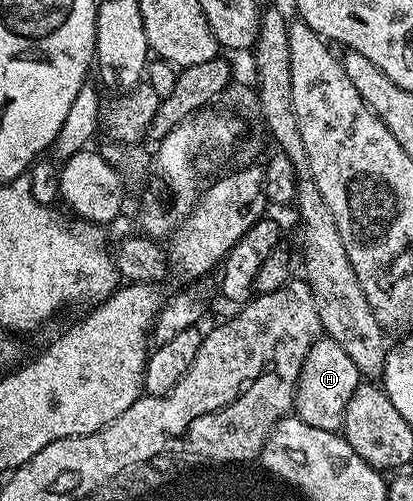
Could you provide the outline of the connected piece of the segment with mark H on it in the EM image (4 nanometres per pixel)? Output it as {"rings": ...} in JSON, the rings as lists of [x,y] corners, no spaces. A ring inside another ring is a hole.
{"rings":[[[319,337],[308,349],[308,357],[304,357],[304,365],[300,369],[294,394],[293,414],[300,421],[304,421],[304,425],[312,425],[315,429],[335,433],[341,432],[344,409],[359,382],[358,369],[347,353],[344,353],[336,341]]]}

